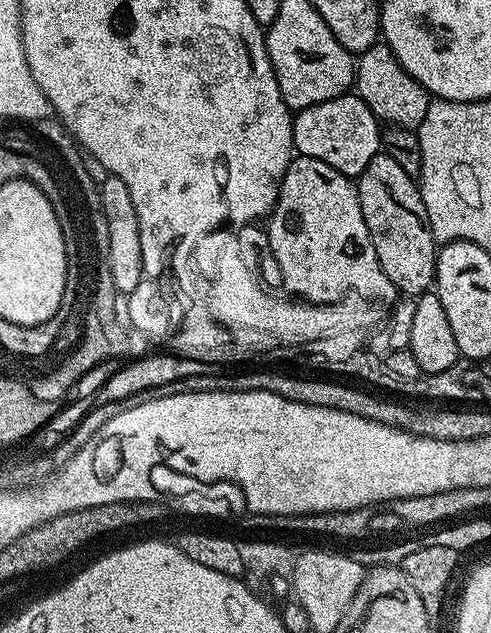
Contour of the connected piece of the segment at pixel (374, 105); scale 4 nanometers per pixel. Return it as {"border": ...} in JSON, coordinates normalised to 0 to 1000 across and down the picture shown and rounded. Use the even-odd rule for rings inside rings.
{"border":[[[776,63],[756,76],[735,81],[725,93],[723,147],[747,164],[747,171],[756,171],[770,194],[817,199],[823,205],[837,207],[847,207],[862,183],[870,183],[878,160],[874,144],[862,139],[862,133],[853,133],[853,126],[845,126],[845,120],[825,112],[798,76]]]}

